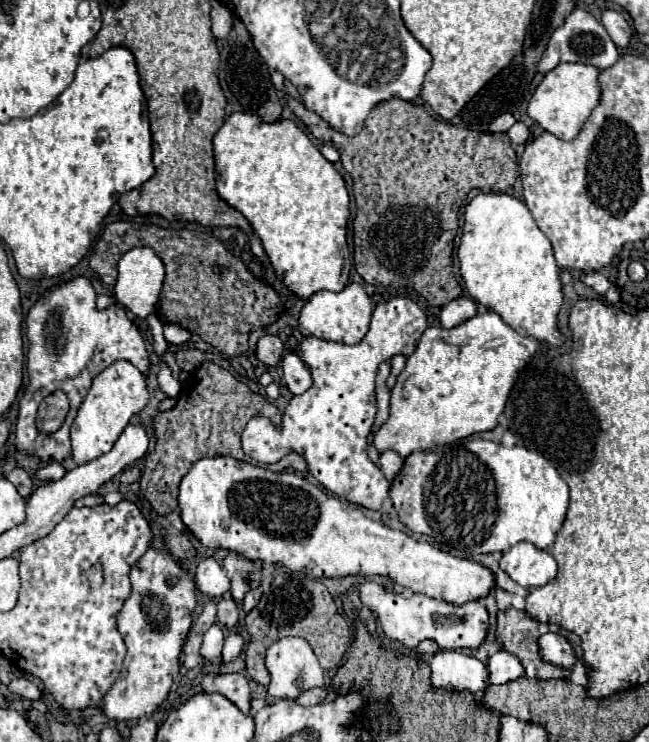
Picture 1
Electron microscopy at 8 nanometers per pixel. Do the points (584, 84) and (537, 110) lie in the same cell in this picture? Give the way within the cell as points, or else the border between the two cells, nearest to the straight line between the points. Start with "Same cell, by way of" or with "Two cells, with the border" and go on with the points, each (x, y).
Same cell, by way of (561, 95)

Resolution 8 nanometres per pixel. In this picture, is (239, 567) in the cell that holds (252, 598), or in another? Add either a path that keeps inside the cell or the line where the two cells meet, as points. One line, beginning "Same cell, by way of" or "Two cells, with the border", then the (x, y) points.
Two cells, with the border (242, 603), (248, 591), (251, 591), (254, 587), (258, 587), (258, 585), (263, 584)

